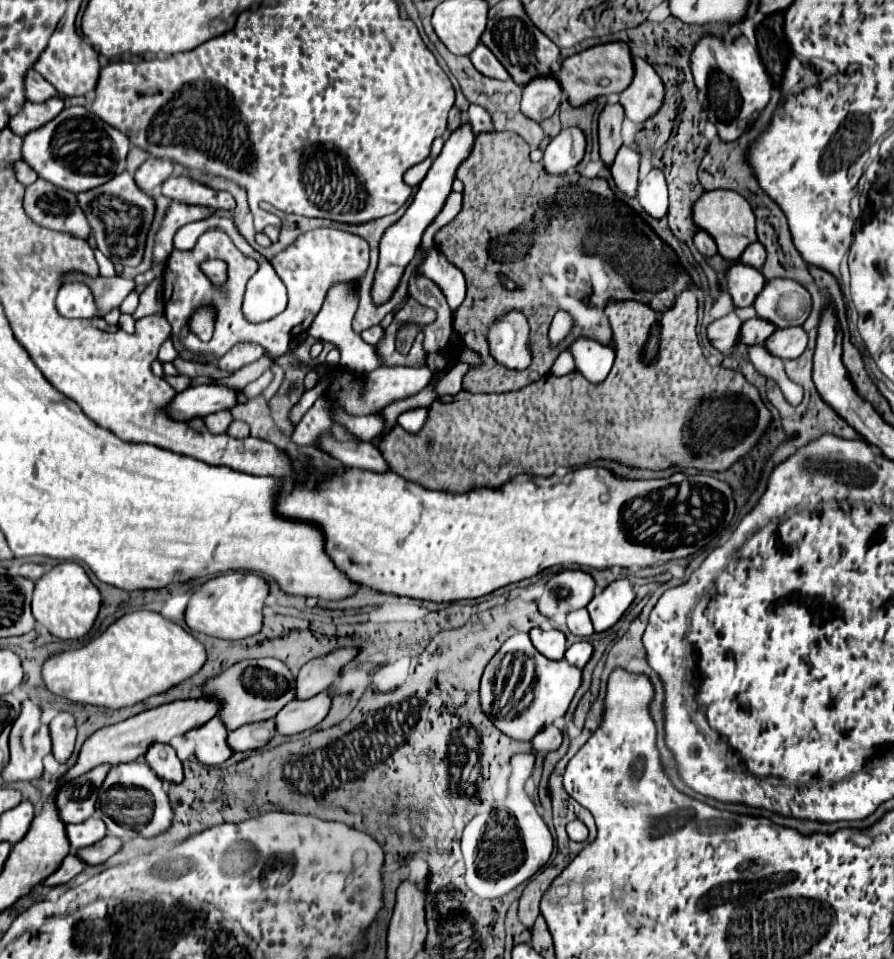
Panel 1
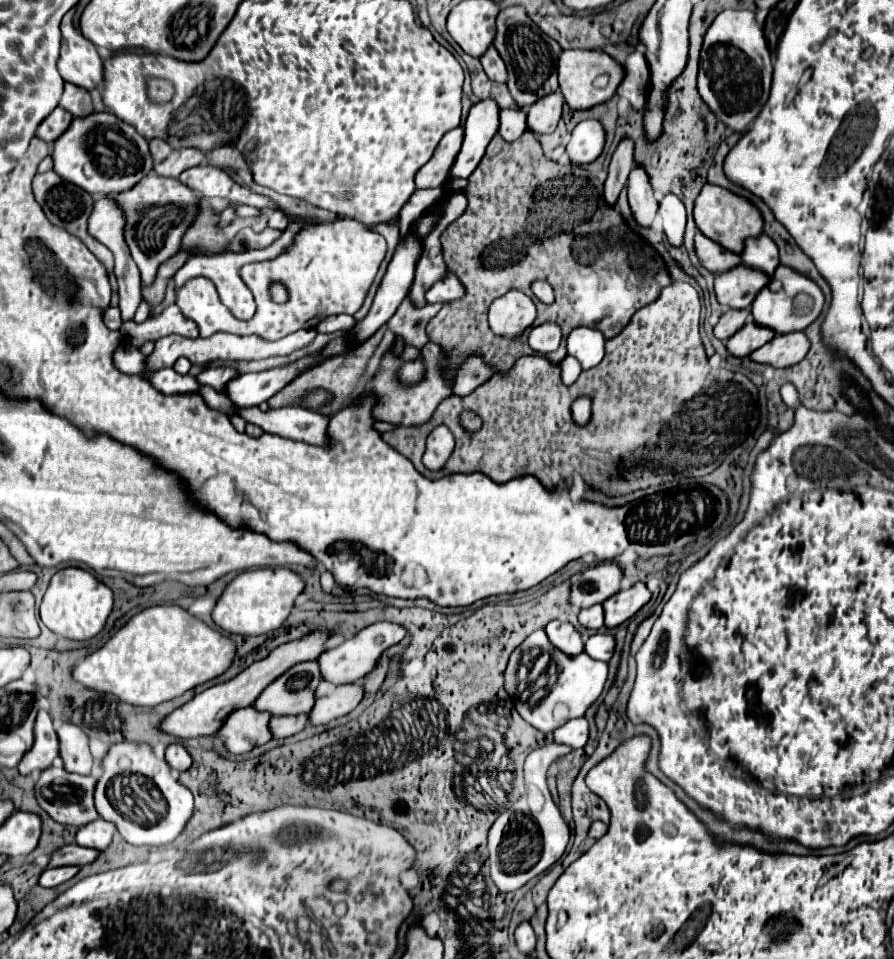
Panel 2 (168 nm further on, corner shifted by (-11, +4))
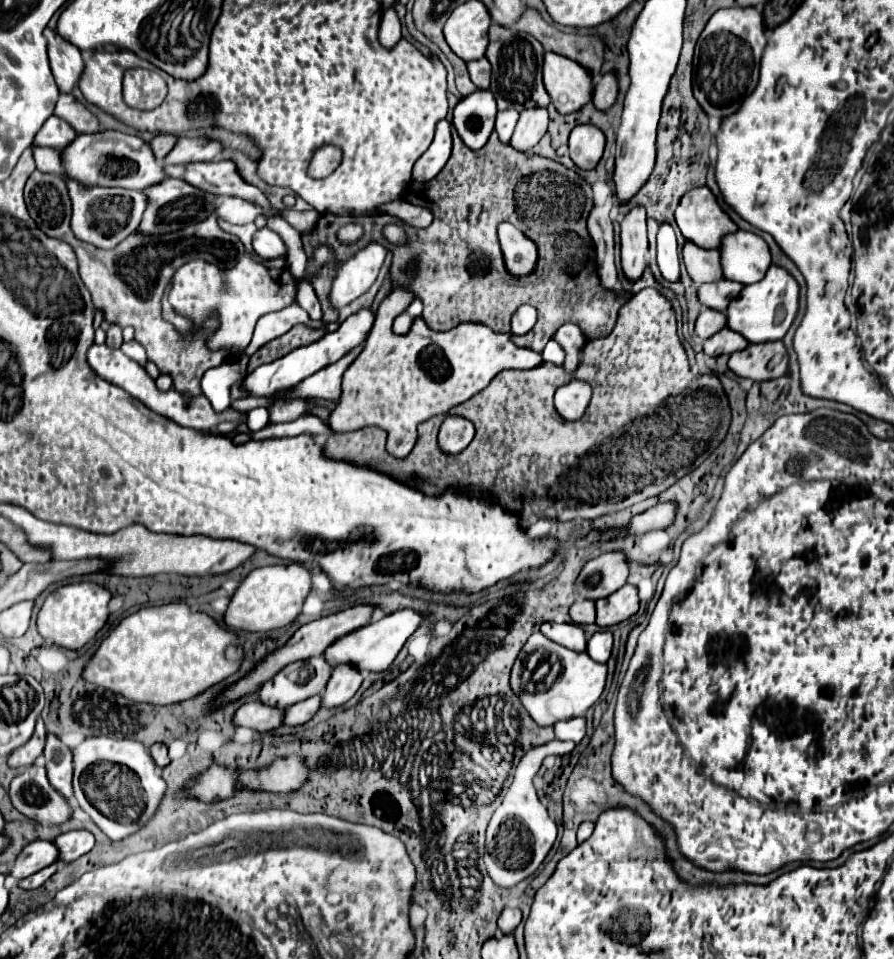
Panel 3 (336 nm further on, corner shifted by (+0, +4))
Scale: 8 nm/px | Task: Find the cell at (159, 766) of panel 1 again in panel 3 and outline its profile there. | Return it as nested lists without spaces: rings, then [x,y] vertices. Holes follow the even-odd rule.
[[[157,743],[151,747],[151,757],[159,767],[167,767],[169,765],[169,755],[167,755],[167,747],[163,743]]]

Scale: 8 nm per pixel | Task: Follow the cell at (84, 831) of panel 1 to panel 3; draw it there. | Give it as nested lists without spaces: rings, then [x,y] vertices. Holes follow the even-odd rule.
[[[67,831],[55,839],[61,847],[61,861],[75,861],[95,847],[95,837],[91,831]]]

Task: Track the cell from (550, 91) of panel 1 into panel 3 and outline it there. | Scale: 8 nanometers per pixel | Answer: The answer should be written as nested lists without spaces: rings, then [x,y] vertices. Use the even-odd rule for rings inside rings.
[[[533,107],[521,111],[521,117],[517,121],[515,133],[511,137],[511,145],[519,151],[531,151],[533,145],[547,133],[547,109],[545,107]]]

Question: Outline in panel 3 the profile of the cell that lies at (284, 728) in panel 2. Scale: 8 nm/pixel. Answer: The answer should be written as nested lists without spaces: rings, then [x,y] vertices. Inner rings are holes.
[[[321,695],[305,699],[305,701],[299,701],[297,705],[291,705],[289,709],[285,709],[283,725],[291,725],[291,727],[303,725],[317,713],[319,707],[321,707]]]

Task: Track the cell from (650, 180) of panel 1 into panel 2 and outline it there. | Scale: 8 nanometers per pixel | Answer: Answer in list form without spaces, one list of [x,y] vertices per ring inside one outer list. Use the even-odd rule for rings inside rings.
[[[672,193],[666,195],[660,201],[658,215],[662,219],[668,245],[670,247],[682,247],[684,245],[684,229],[686,229],[686,209],[680,203],[680,199],[674,197]]]

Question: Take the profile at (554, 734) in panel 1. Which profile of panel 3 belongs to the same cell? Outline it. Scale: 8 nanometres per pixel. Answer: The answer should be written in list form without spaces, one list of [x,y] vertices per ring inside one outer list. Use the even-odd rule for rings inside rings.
[[[571,717],[553,725],[555,739],[559,741],[575,741],[579,743],[585,737],[585,717]]]

